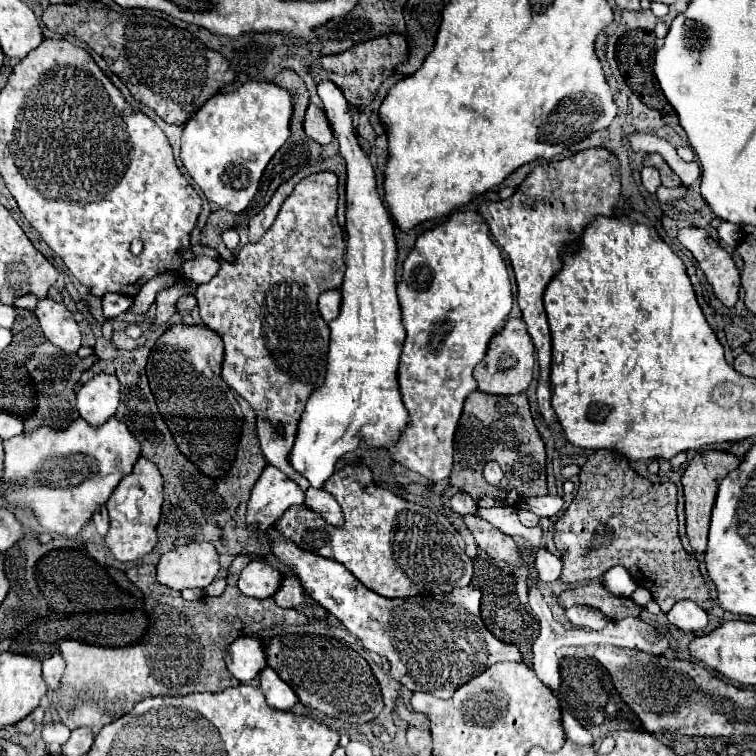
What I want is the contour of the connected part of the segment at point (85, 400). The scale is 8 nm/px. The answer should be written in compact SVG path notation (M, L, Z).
M99 372L77 392L77 410L89 424L109 420L121 400L121 384L115 374Z

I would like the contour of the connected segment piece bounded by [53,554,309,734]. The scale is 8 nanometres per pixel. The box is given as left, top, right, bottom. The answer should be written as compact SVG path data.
M241 554L229 566L227 588L219 598L199 598L187 602L179 592L163 588L155 578L155 566L141 564L127 570L127 578L143 592L145 612L155 618L147 642L105 648L91 646L77 640L63 640L59 652L67 662L57 696L53 696L53 708L59 720L75 730L85 726L99 734L103 724L127 714L135 702L147 696L185 696L191 692L221 692L237 686L239 682L229 674L225 666L225 652L239 636L261 636L279 626L307 626L309 618L301 610L283 610L275 600L253 600L239 592L237 580L241 570L253 562L253 556Z

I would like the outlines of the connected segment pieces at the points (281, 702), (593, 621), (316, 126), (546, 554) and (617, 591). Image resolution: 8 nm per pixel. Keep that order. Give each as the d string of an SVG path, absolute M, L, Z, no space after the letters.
M265 668L265 672L261 674L261 690L265 694L267 704L281 712L291 710L299 702L297 694L271 668Z
M573 606L565 612L567 620L573 624L573 626L583 626L583 628L591 628L591 630L601 630L605 620L605 616L601 616L601 612L595 612L593 608L587 608L587 606Z
M309 104L303 128L305 128L305 134L319 144L329 144L335 138L333 128L329 126L329 120L327 120L325 112L315 104Z
M545 548L537 550L537 570L539 570L541 582L555 582L561 574L561 568L563 568L561 558L557 558Z
M611 568L603 574L603 584L615 594L615 596L631 596L637 588L637 584L633 582L633 578L629 576L629 572L625 572L623 568Z

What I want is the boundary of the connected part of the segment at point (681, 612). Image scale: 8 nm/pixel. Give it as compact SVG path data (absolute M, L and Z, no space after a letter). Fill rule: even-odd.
M679 600L669 610L667 620L685 632L695 632L707 626L707 612L699 608L693 600Z

